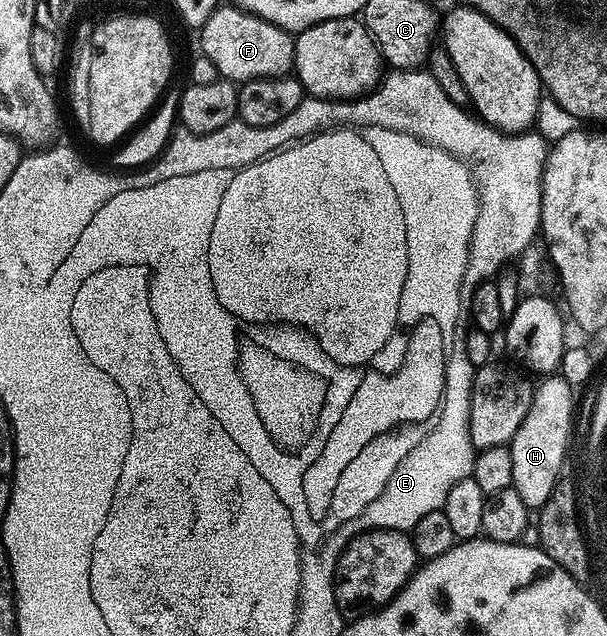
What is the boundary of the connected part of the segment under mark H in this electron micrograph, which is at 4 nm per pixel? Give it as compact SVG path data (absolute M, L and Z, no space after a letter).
M549 374L534 387L531 410L519 426L519 430L507 447L511 454L511 474L513 487L531 510L540 510L552 494L549 485L553 484L557 464L567 459L569 431L573 428L573 396L575 389L559 374Z

